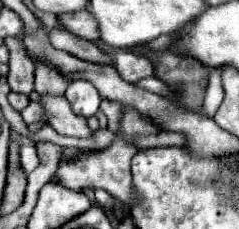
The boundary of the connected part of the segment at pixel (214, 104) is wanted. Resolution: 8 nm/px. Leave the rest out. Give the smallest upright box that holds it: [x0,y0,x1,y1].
[203,67,223,117]

